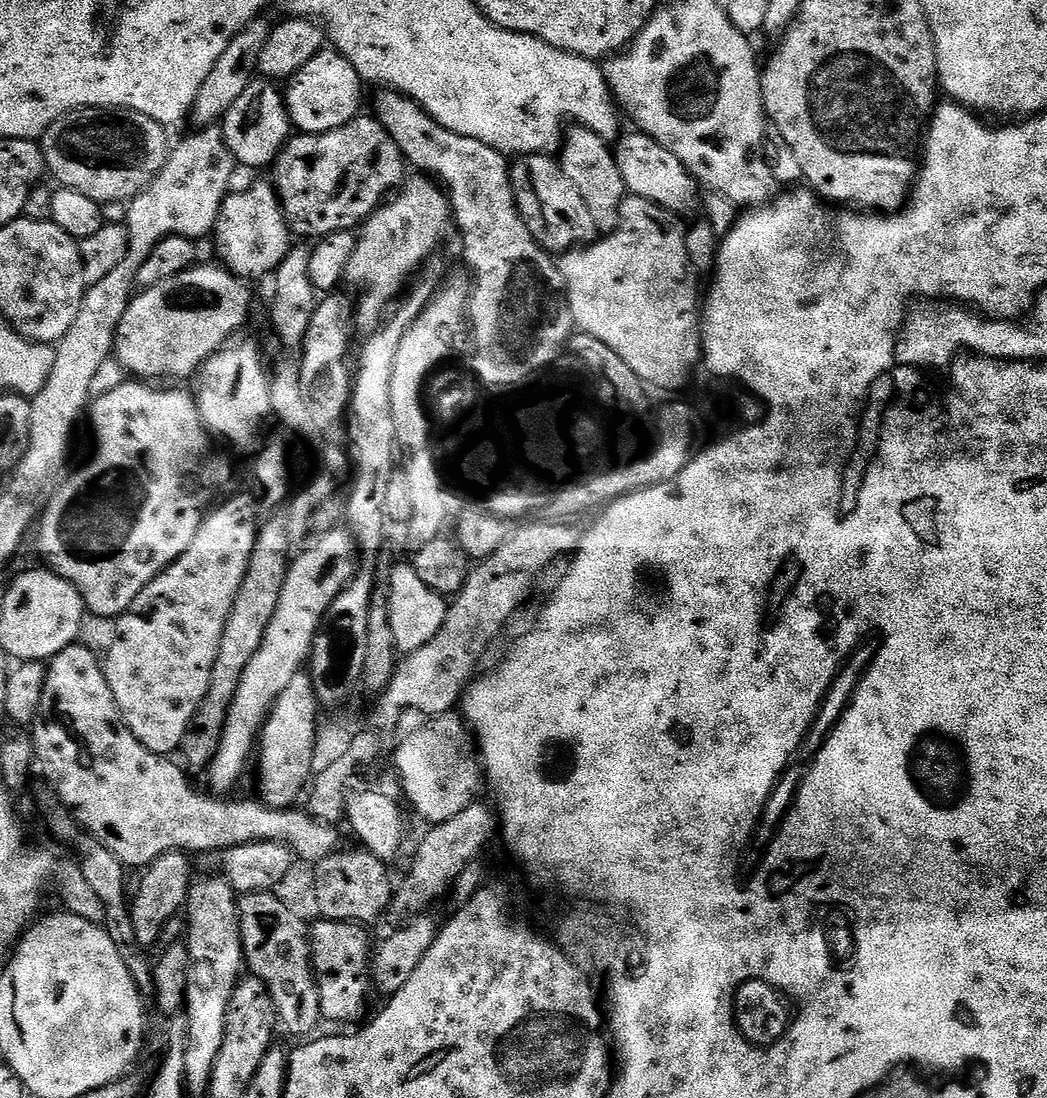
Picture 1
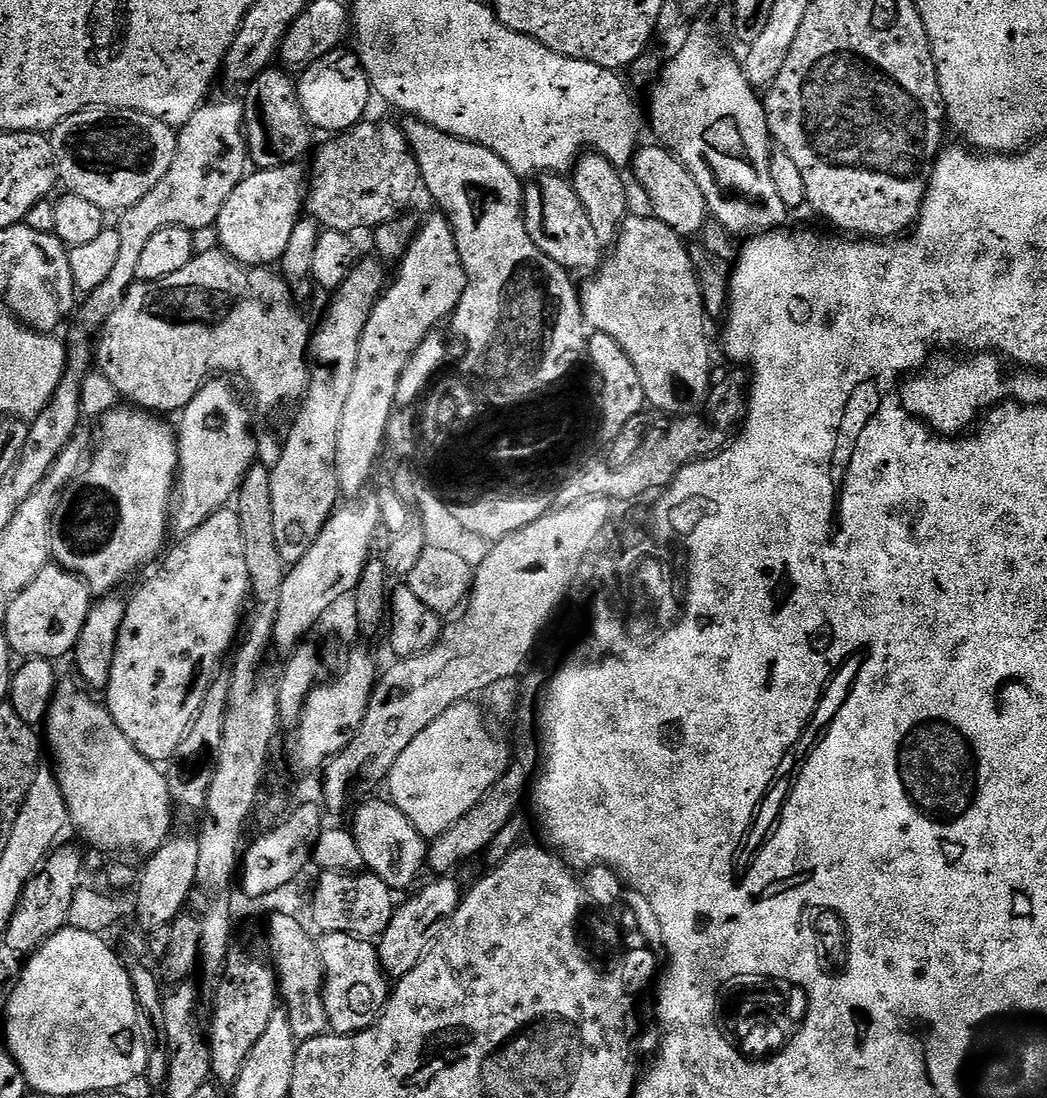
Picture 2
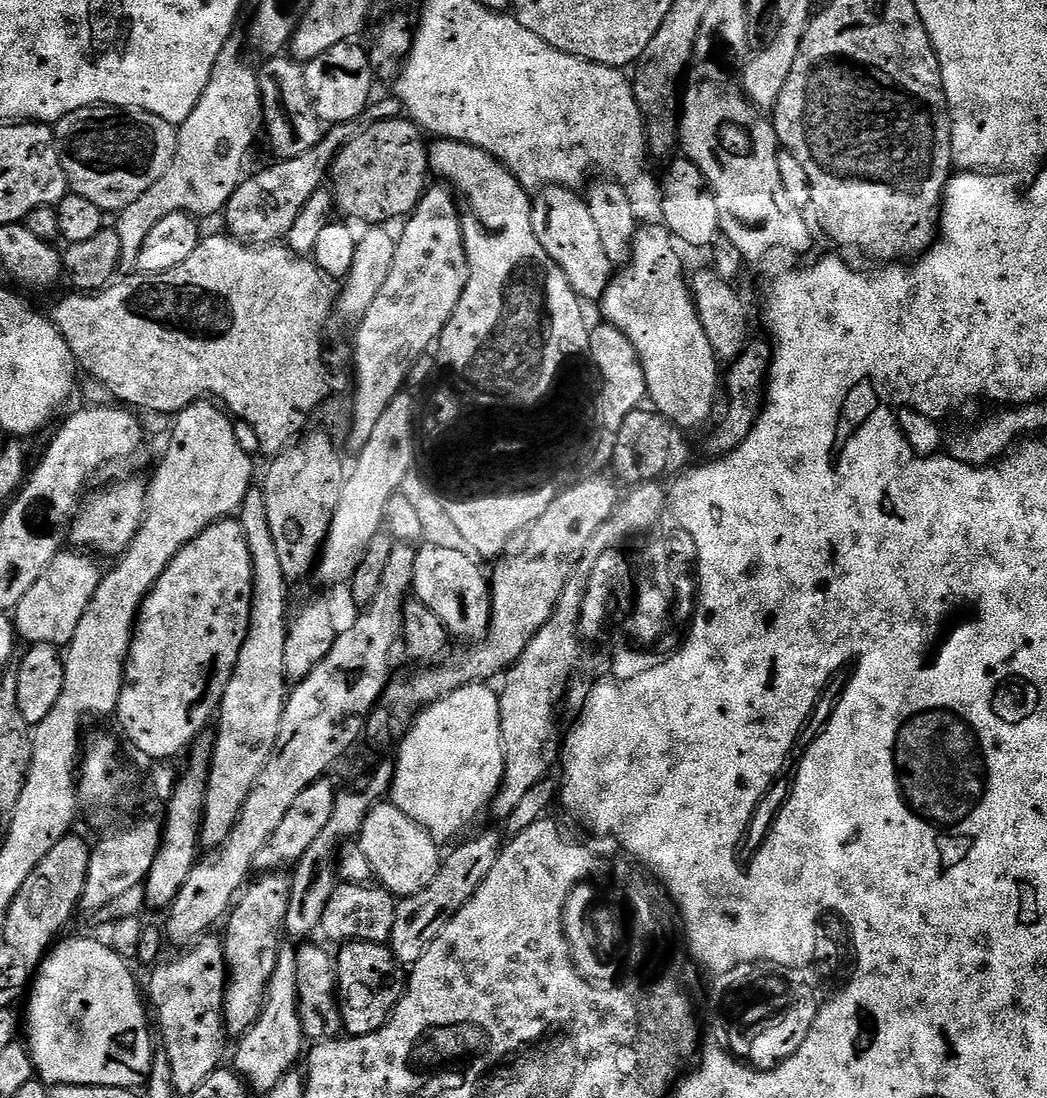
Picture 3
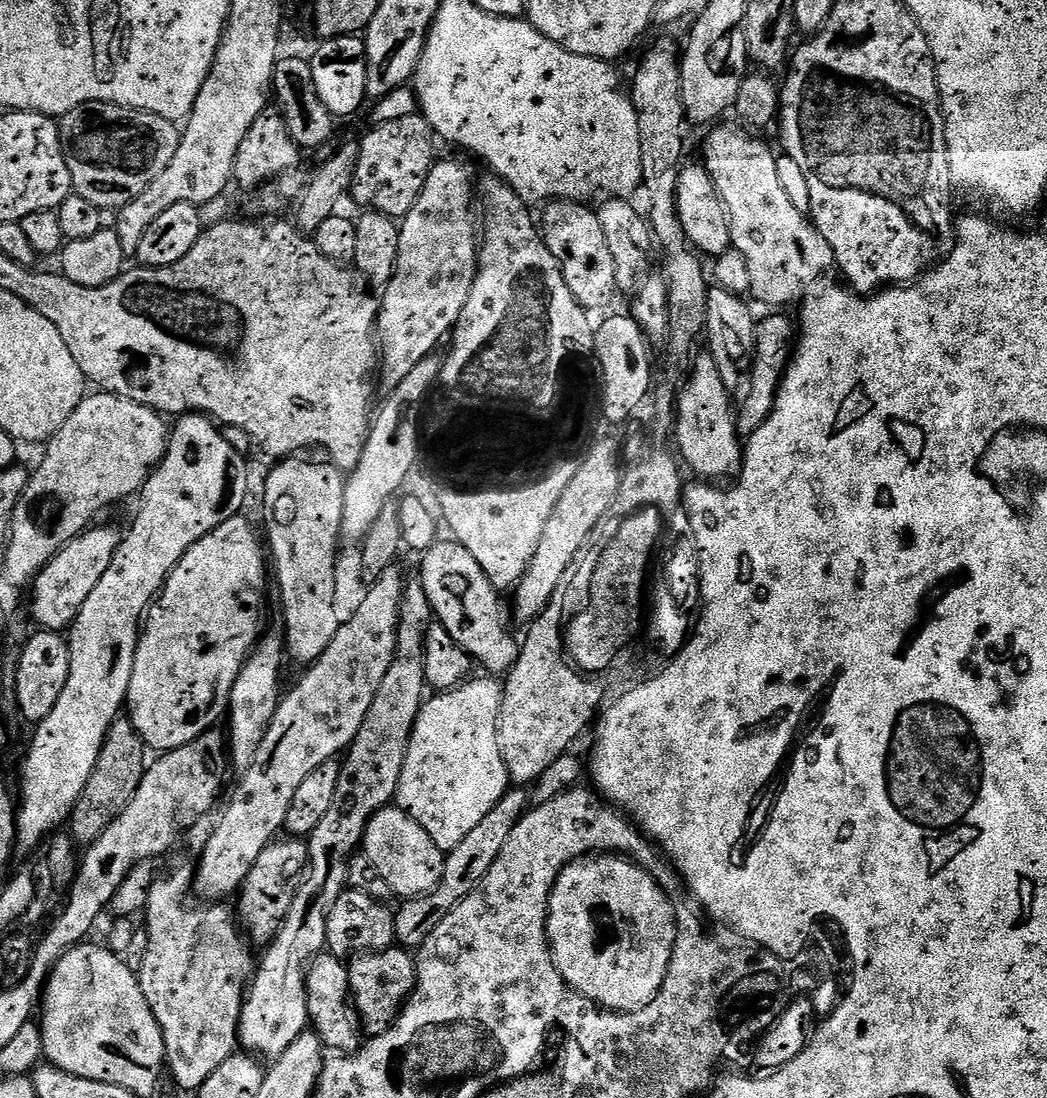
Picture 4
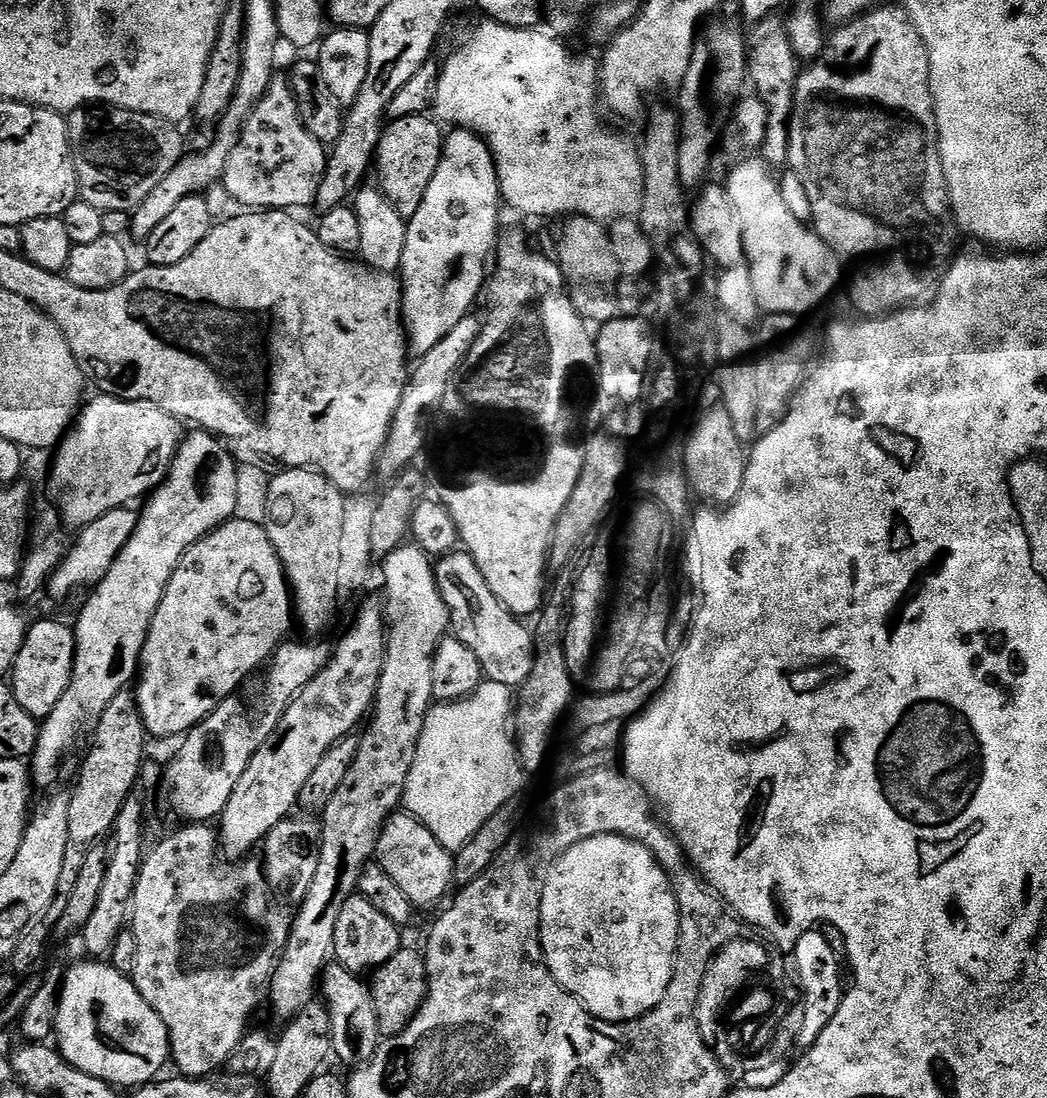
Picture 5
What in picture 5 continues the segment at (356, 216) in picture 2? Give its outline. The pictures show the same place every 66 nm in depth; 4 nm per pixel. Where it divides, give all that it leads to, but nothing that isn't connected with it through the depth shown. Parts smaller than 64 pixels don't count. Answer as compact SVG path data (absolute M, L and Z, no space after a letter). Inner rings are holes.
M427 115L398 118L385 127L374 155L374 184L397 212L410 214L418 210L426 194L426 186L430 186L430 178L434 178L434 170L440 161L441 147L441 125Z

